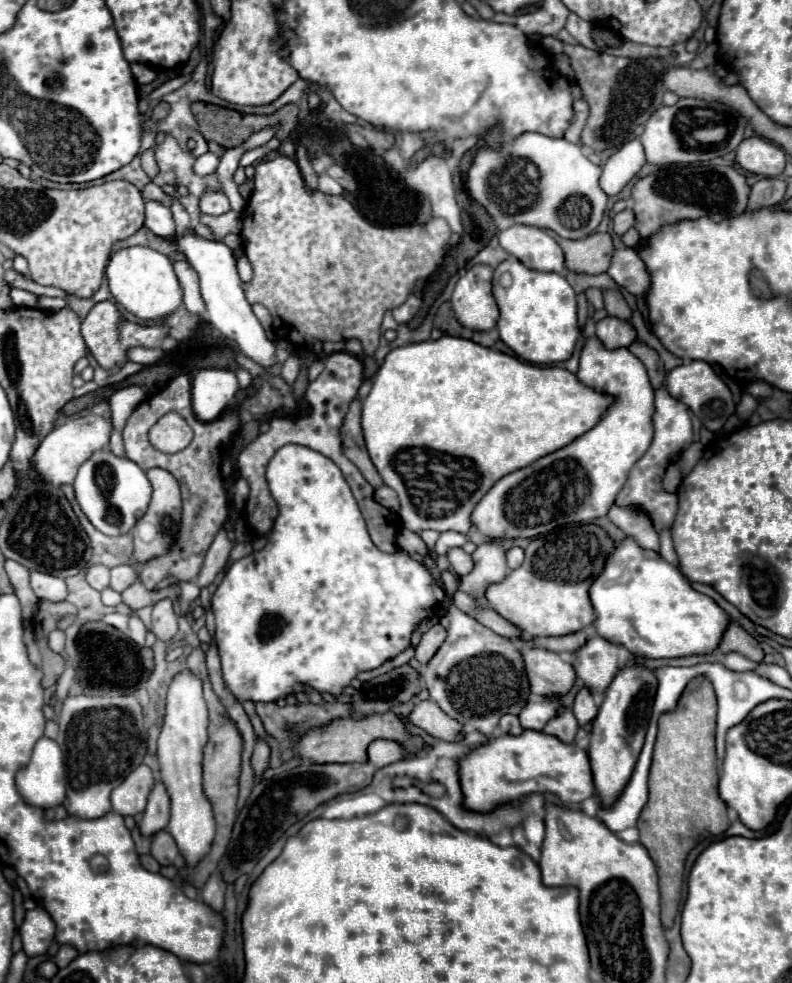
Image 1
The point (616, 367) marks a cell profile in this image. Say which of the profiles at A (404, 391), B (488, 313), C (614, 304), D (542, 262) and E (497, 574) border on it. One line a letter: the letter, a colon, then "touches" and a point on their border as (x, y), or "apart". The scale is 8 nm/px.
A: touches (556, 449)
B: apart
C: apart
D: apart
E: touches (494, 539)

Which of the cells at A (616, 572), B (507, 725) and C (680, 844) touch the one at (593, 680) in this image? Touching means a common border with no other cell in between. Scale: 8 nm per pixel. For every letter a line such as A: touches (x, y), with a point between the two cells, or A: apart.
A: touches (604, 637)
B: apart
C: apart

